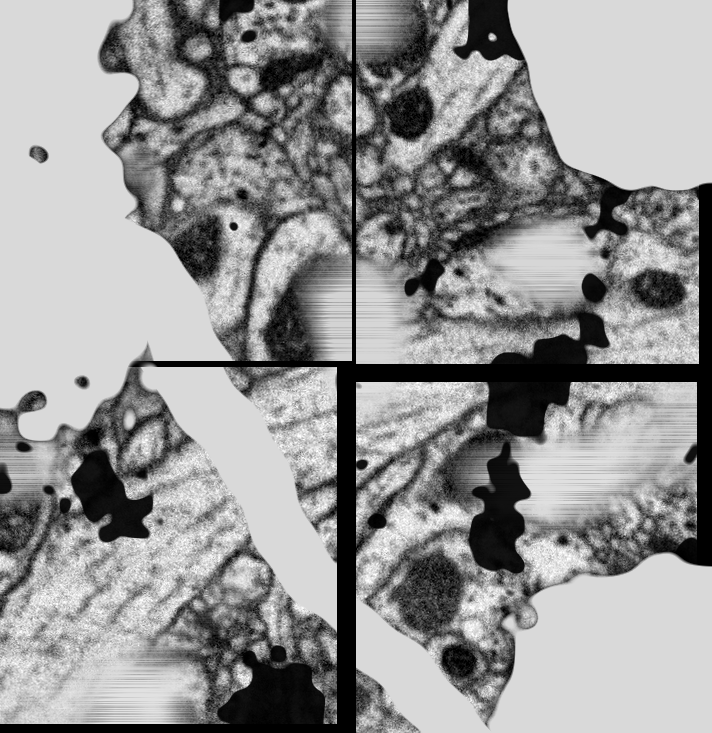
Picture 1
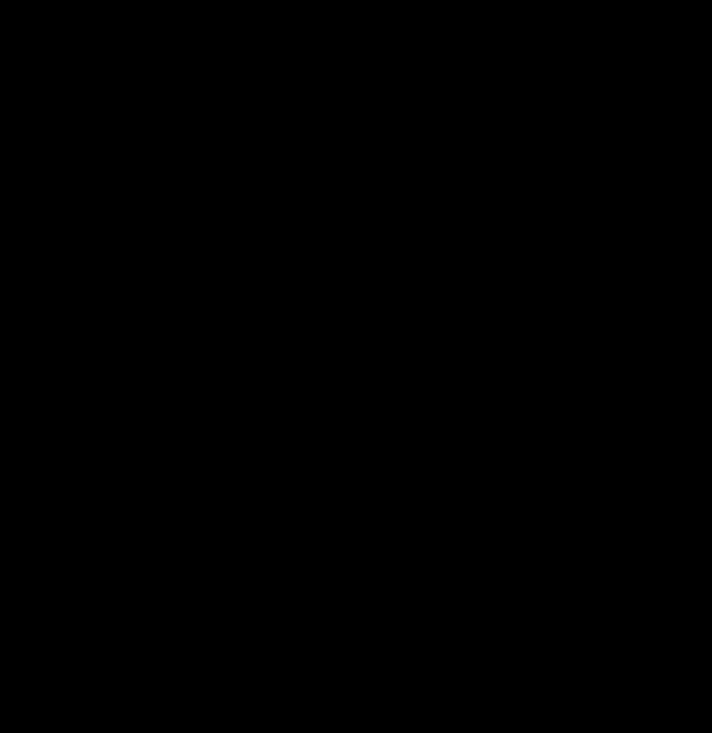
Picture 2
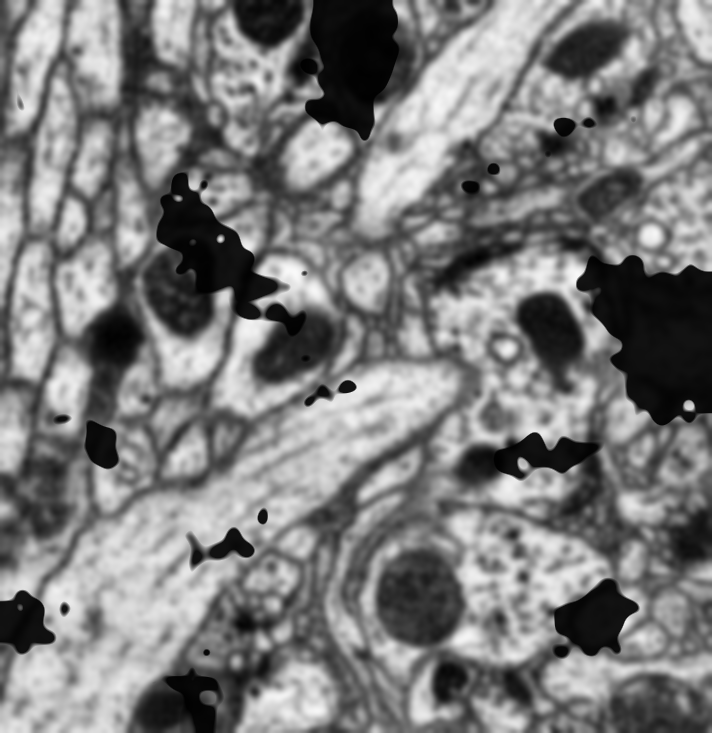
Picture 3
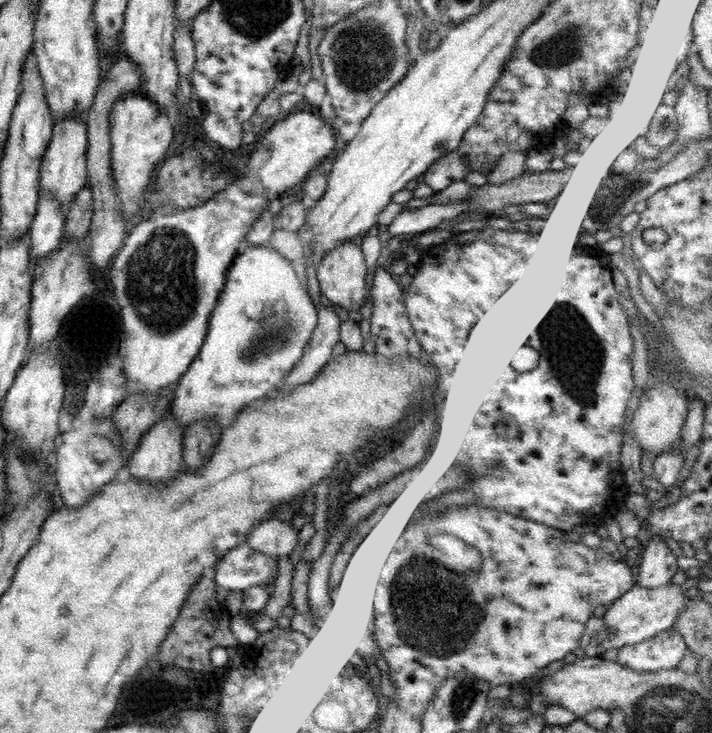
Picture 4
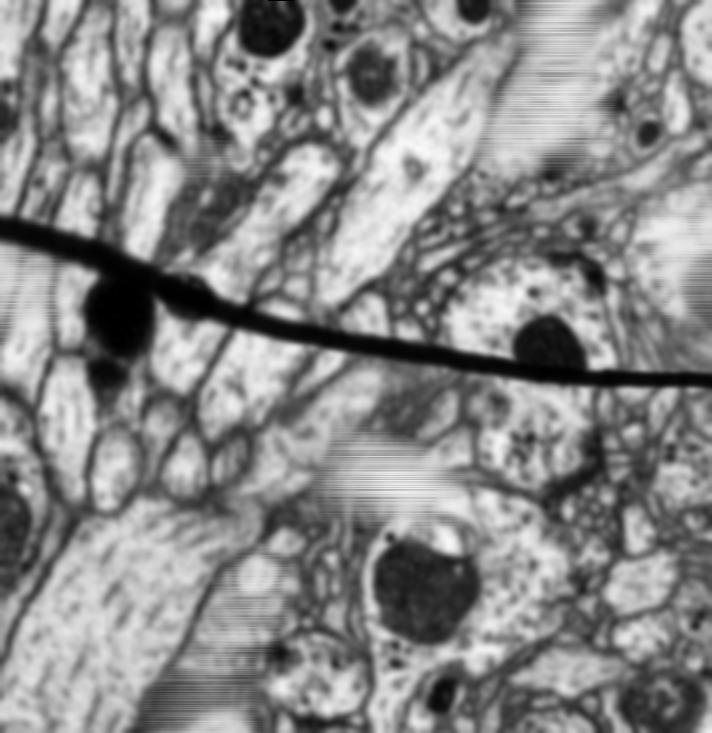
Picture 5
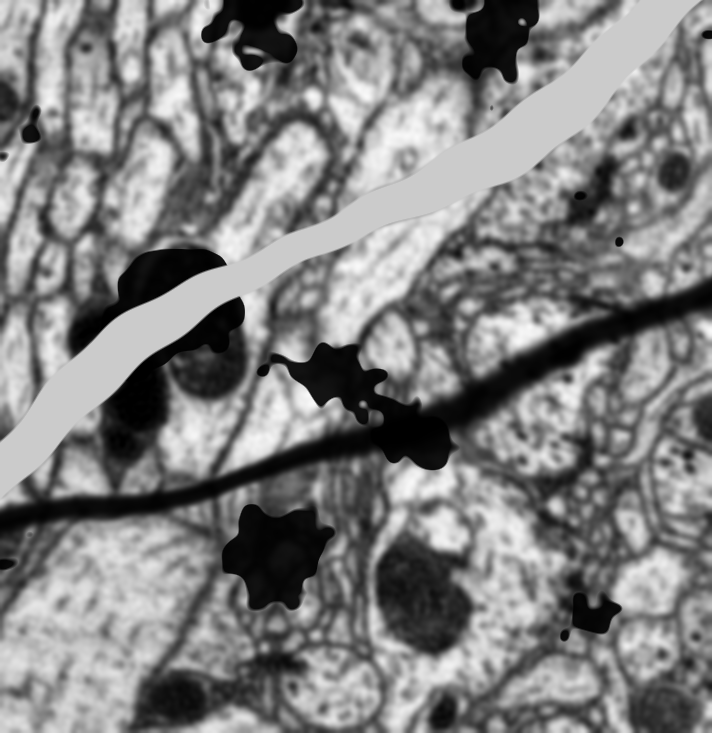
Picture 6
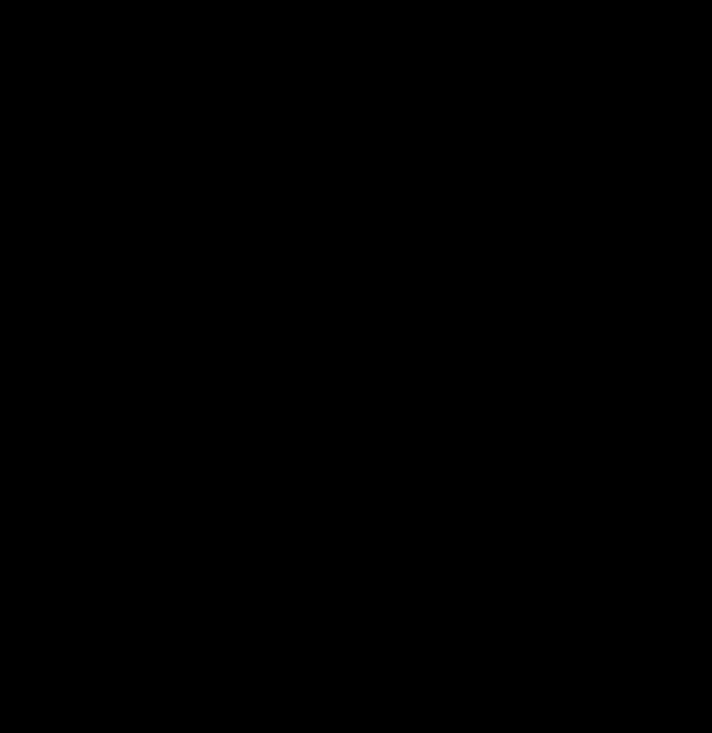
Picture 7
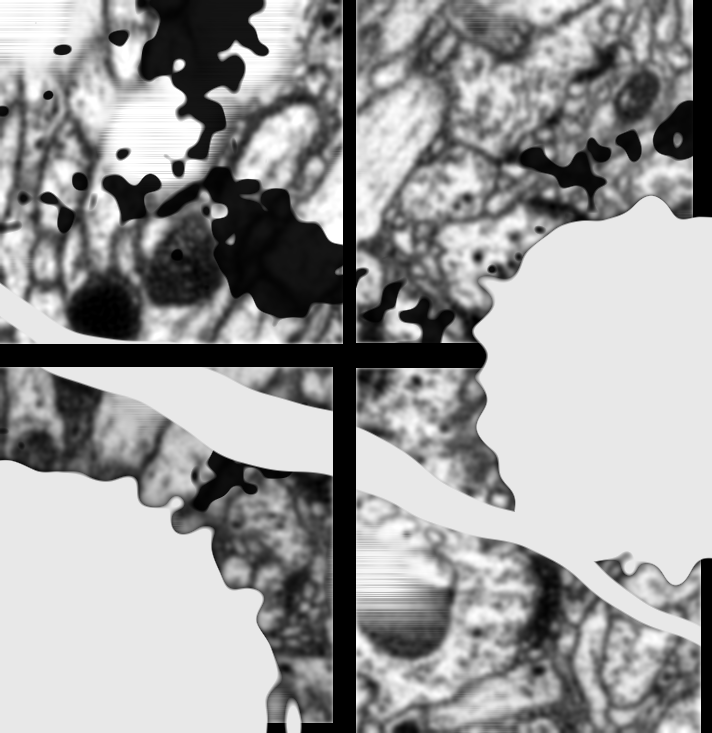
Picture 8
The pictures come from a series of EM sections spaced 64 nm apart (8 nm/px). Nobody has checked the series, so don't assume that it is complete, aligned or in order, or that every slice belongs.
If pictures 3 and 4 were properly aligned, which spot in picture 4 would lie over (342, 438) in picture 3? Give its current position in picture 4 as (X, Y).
(327, 430)

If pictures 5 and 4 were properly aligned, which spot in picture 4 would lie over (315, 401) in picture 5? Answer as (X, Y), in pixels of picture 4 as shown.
(293, 407)

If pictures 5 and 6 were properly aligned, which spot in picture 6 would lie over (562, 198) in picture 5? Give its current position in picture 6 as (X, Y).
(593, 241)

